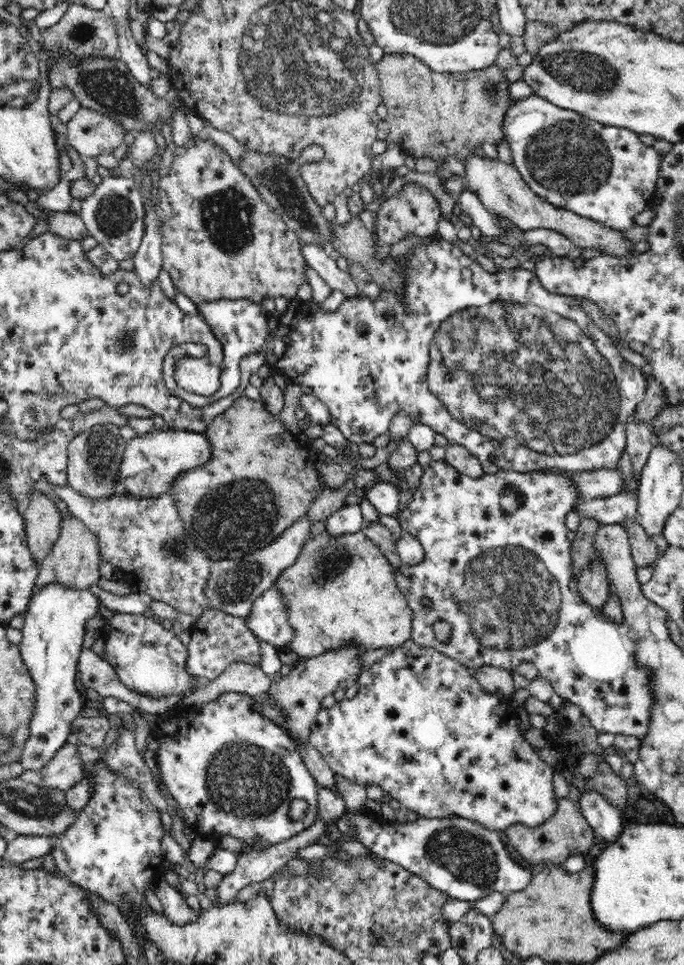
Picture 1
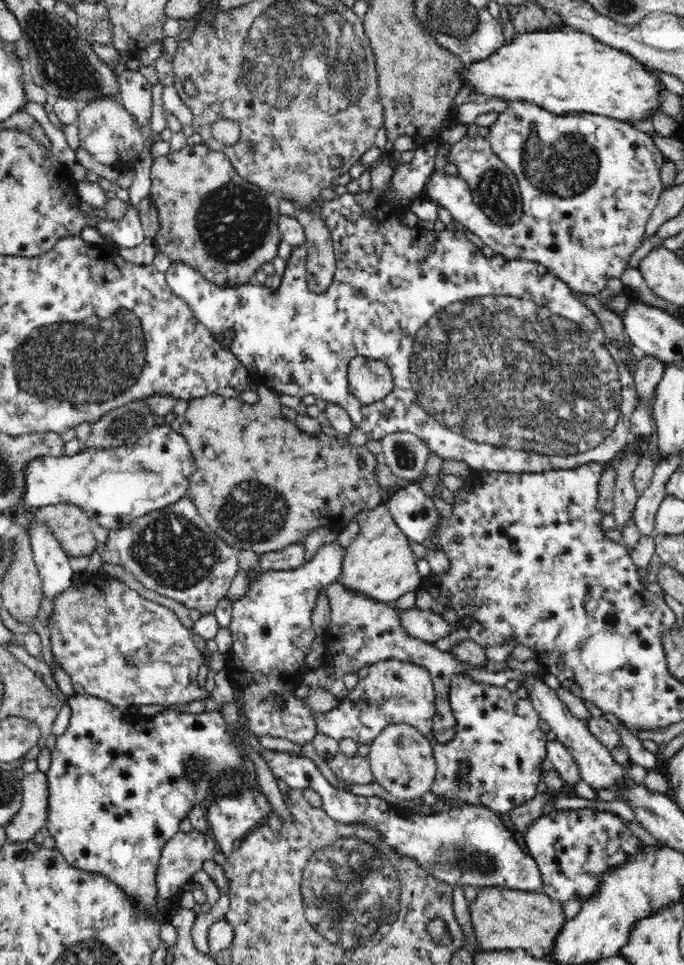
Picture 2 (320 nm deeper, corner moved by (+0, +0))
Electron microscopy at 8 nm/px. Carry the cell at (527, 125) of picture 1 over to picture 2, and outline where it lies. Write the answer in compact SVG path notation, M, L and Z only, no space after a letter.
M514 100L508 103L506 110L498 114L496 122L490 127L489 141L491 142L492 150L498 155L498 158L501 158L506 163L506 166L516 175L523 202L523 215L518 224L503 226L502 224L492 222L486 216L486 213L482 212L480 206L474 202L474 199L472 199L472 193L470 193L470 189L466 186L466 181L460 175L448 175L442 169L434 170L423 186L423 190L428 193L427 199L435 205L438 204L438 206L446 208L458 224L467 228L468 232L470 231L470 235L473 234L473 238L479 245L490 246L496 255L500 254L505 259L526 259L543 264L560 280L563 280L576 295L591 294L592 296L598 296L606 288L608 278L620 278L622 272L629 267L628 260L630 260L630 256L634 254L635 250L638 250L638 247L646 238L646 222L657 205L660 193L663 191L660 171L667 159L660 152L658 145L655 144L650 131L602 115L593 115L590 113L578 113L570 116L557 115L548 109L532 104L532 102Z

